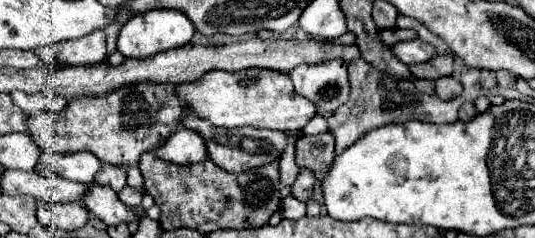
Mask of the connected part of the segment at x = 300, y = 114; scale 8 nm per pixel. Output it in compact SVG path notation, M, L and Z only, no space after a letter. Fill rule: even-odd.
M243 69L243 71L207 71L193 83L175 85L175 95L199 119L215 127L257 127L277 131L301 131L317 113L309 99L295 95L287 73L271 69Z

